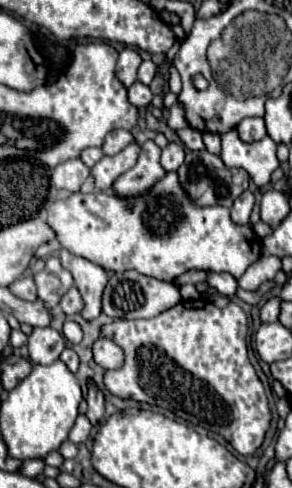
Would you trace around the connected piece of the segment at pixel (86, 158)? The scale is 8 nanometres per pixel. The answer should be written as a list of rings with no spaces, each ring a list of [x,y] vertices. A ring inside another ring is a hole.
[[[88,147],[88,149],[84,149],[84,151],[80,153],[80,159],[84,161],[84,165],[94,167],[94,163],[96,163],[98,159],[102,159],[102,149],[98,149],[98,147]]]

